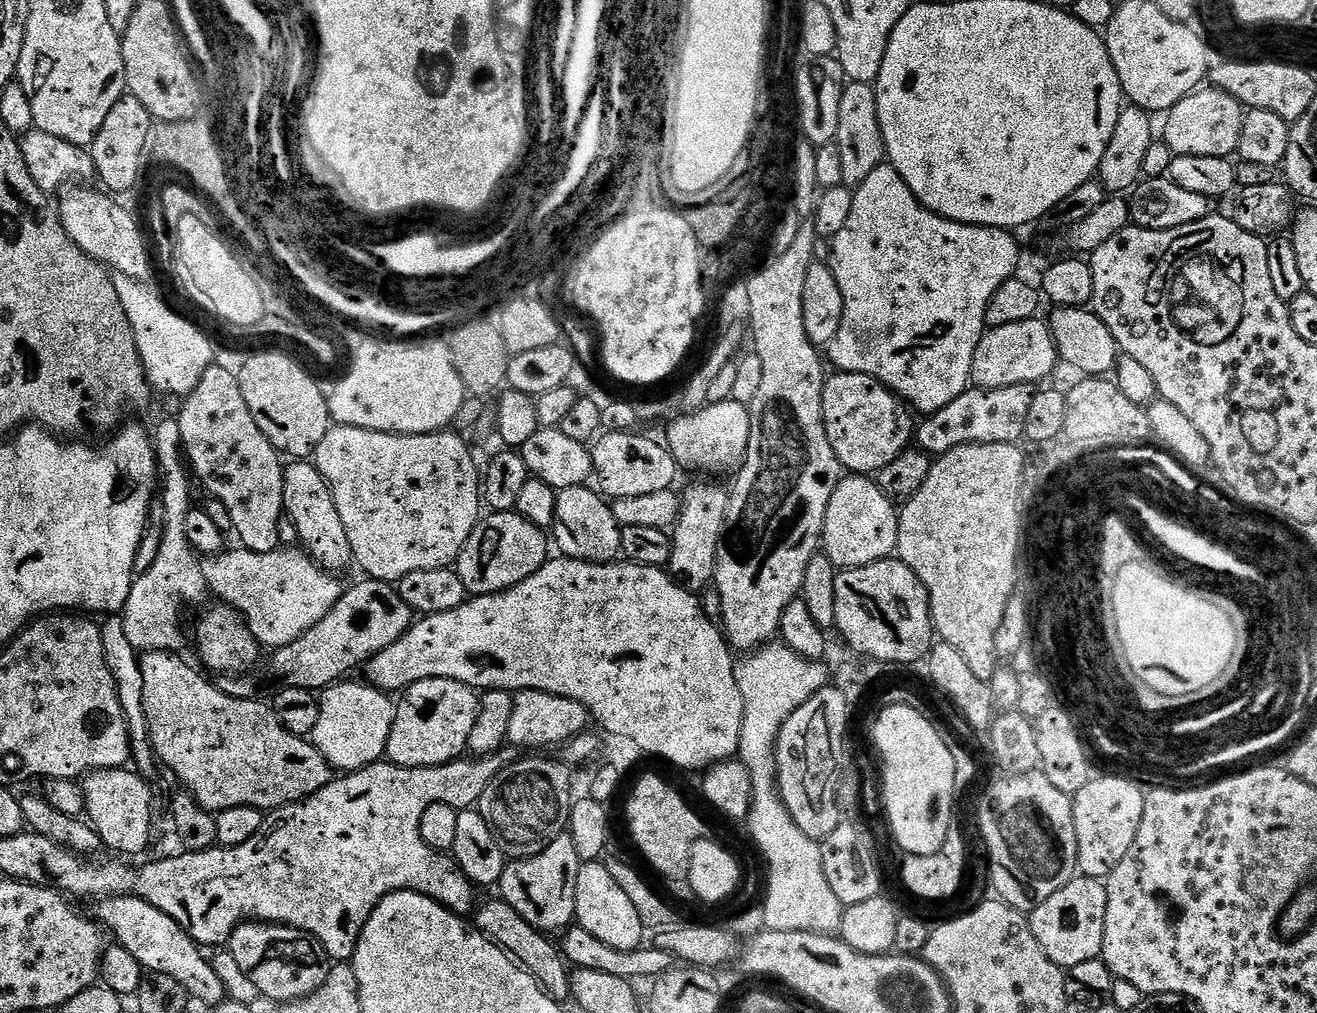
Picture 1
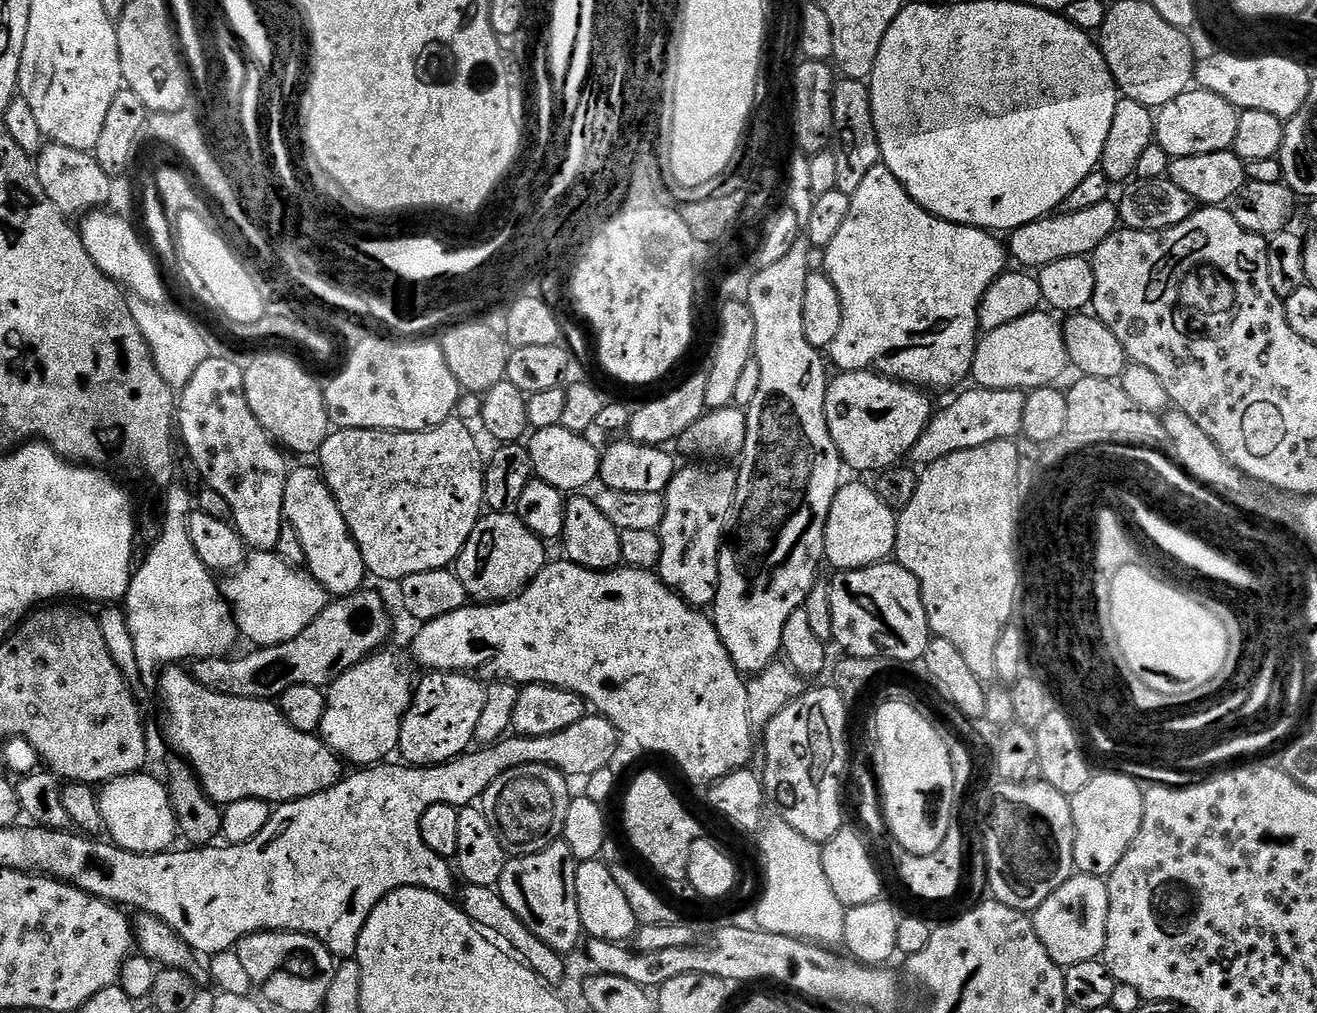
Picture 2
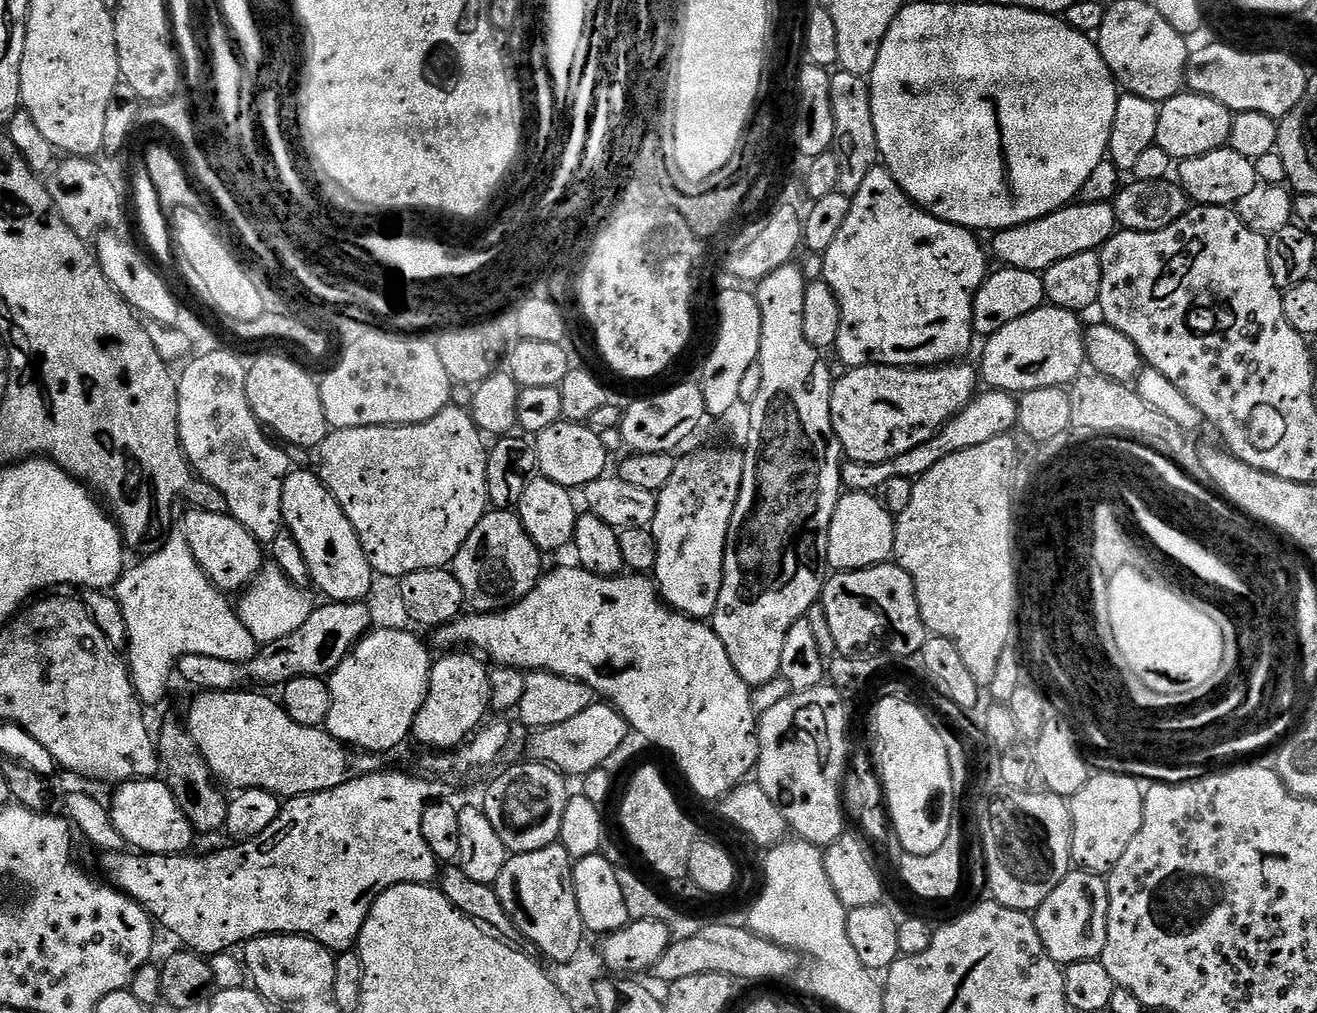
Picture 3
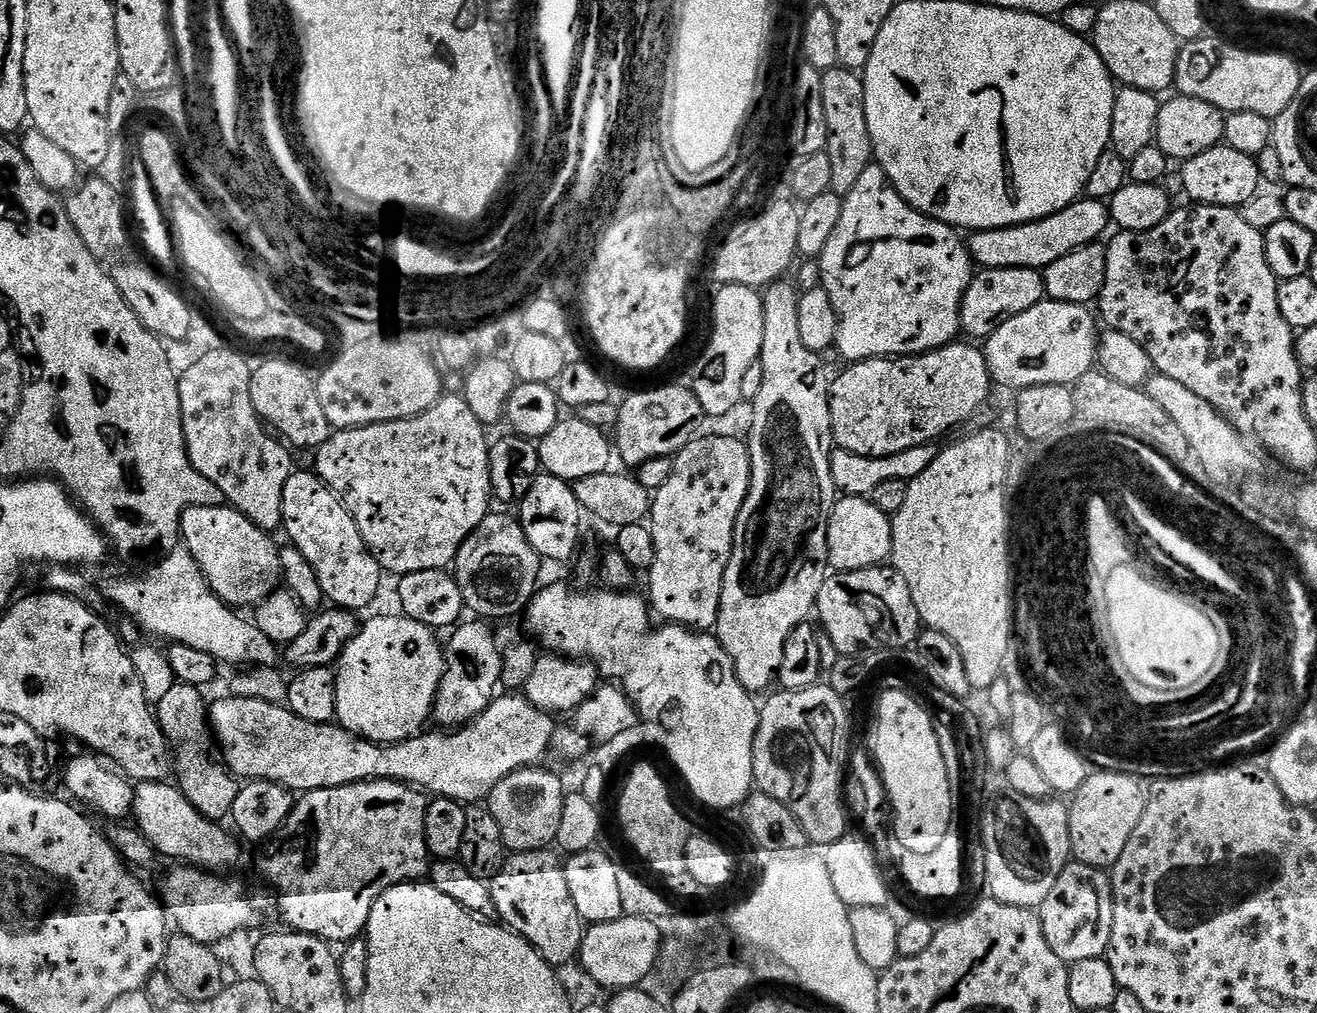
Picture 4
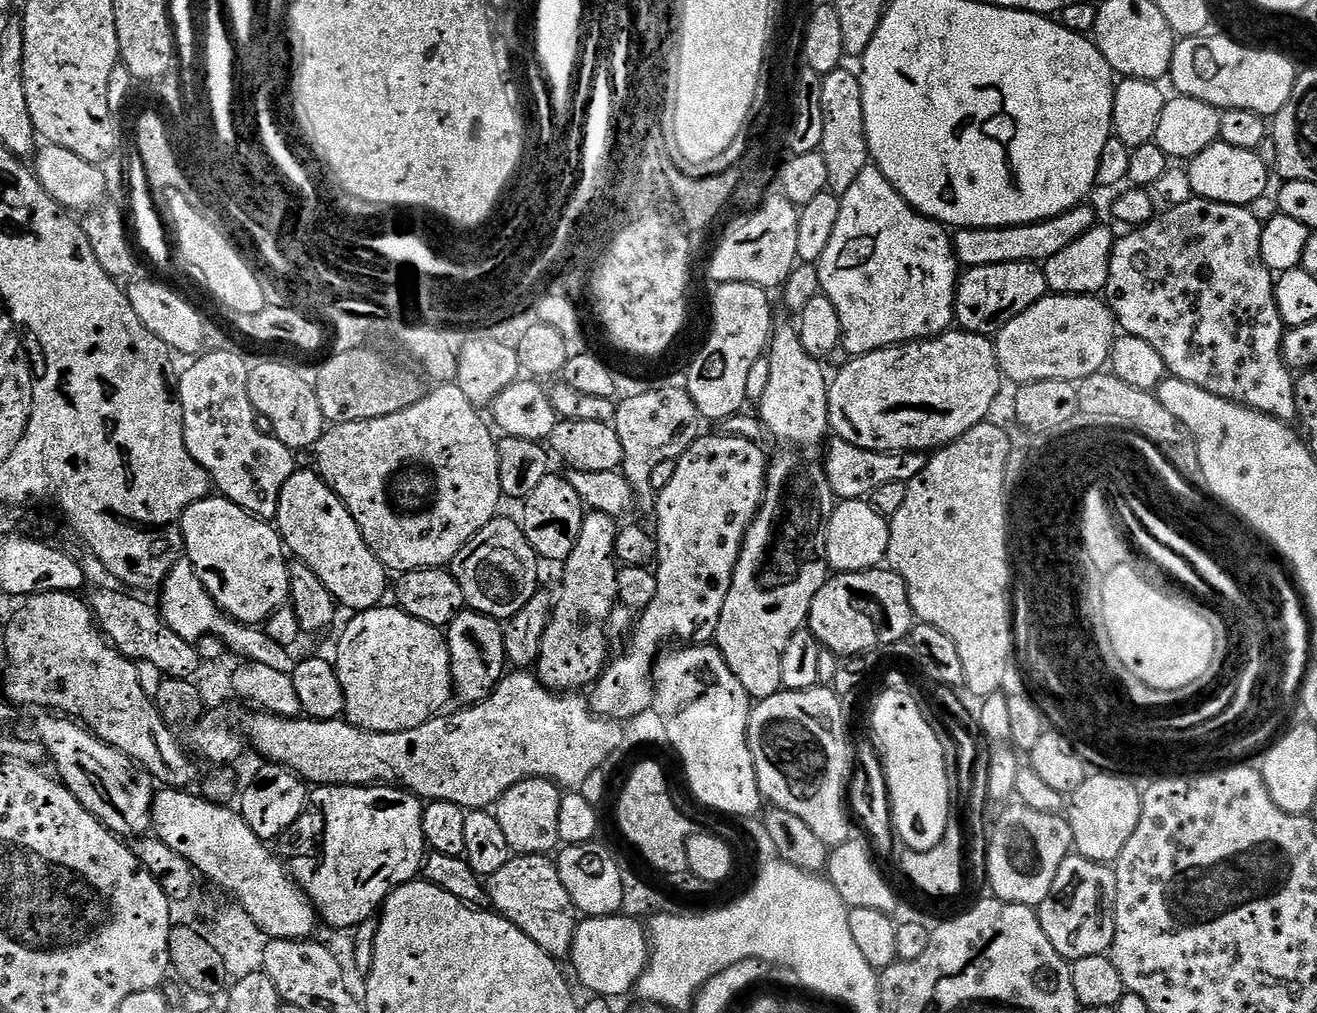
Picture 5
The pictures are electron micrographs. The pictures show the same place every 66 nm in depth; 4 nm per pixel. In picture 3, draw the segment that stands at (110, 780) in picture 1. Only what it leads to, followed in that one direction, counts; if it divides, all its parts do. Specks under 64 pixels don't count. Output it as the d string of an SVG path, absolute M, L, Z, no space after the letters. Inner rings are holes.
M163 779L128 780L113 792L116 793L110 799L112 821L131 849L150 856L174 856L191 849L188 847L194 839L192 827Z

